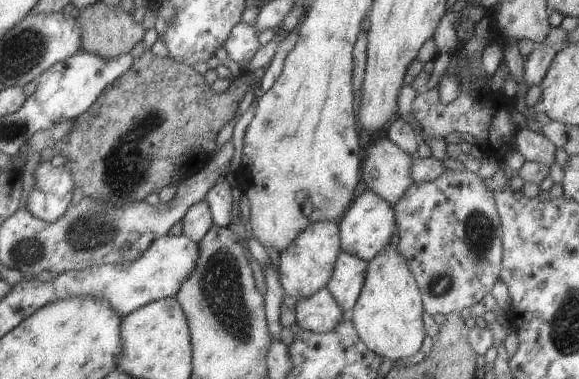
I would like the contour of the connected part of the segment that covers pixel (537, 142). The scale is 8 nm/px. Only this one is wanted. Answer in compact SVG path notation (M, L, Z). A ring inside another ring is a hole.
M530 126L516 131L513 145L526 162L536 161L549 167L554 161L555 145L546 136L533 132Z

